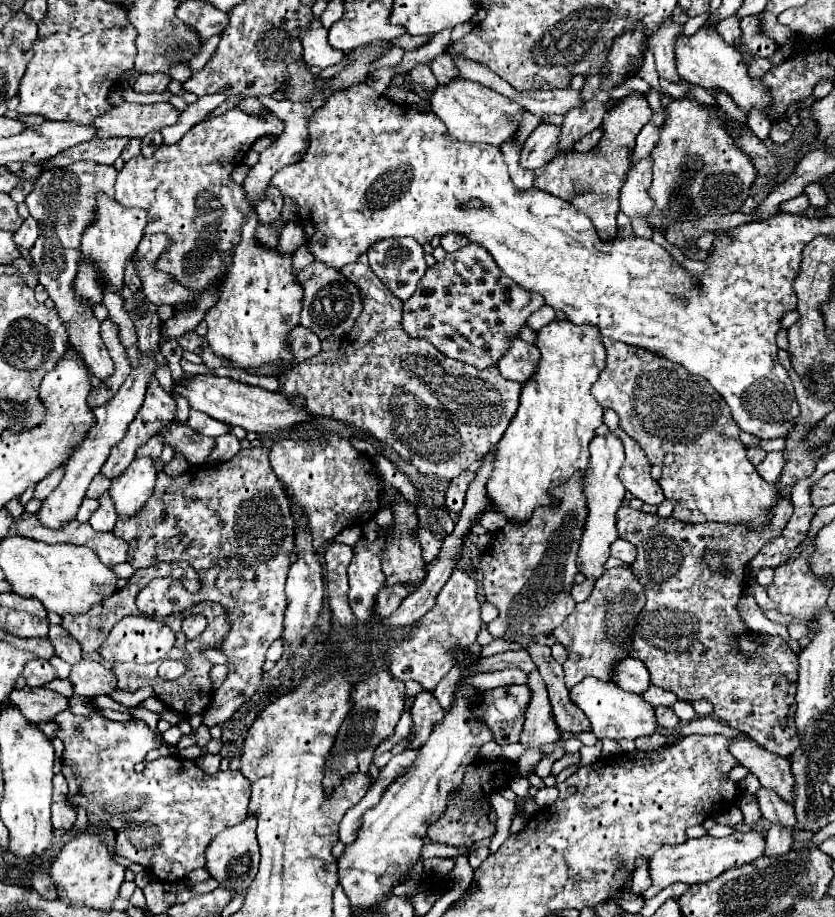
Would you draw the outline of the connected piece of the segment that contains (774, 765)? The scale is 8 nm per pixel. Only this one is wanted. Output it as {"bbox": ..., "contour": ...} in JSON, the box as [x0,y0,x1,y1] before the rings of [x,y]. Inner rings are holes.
{"bbox":[729,734,795,802],"contour":[[[745,734],[731,738],[729,752],[737,758],[741,766],[745,766],[749,772],[753,772],[759,778],[761,786],[775,790],[787,802],[793,802],[795,778],[791,774],[787,758],[767,752]]]}

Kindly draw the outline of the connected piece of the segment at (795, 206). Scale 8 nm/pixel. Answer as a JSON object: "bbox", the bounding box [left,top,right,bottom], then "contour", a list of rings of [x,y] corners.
{"bbox":[779,194,807,214],"contour":[[[801,194],[801,196],[797,196],[797,198],[793,198],[793,200],[789,200],[789,202],[781,202],[779,204],[781,208],[781,212],[789,212],[789,214],[801,214],[803,210],[807,210],[807,196],[805,194]]]}

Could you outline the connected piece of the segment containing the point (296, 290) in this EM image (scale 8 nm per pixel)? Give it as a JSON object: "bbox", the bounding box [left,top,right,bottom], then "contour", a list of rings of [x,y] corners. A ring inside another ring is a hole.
{"bbox":[115,108,303,370],"contour":[[[237,108],[227,110],[221,116],[201,120],[195,124],[177,144],[161,144],[153,156],[135,156],[125,162],[123,170],[117,176],[115,184],[115,200],[123,206],[137,206],[147,210],[147,228],[145,234],[167,234],[173,244],[171,248],[159,258],[157,268],[163,272],[173,274],[177,282],[183,282],[187,288],[195,292],[195,298],[201,296],[209,280],[223,280],[219,286],[219,300],[207,312],[207,342],[213,354],[223,356],[231,362],[233,368],[249,370],[261,364],[277,364],[277,362],[293,362],[293,354],[289,350],[289,332],[299,324],[303,288],[297,284],[291,258],[279,256],[277,250],[269,250],[255,240],[255,226],[257,214],[253,206],[247,202],[243,186],[237,186],[231,180],[231,170],[243,160],[255,140],[263,136],[273,136],[277,132],[277,118],[275,114],[267,112],[265,116],[251,116]],[[207,190],[223,204],[223,212],[215,210],[195,210],[195,198]]]}

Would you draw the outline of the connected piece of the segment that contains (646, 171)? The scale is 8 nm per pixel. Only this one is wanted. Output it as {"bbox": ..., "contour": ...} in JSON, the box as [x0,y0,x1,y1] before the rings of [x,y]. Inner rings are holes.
{"bbox":[621,158,653,218],"contour":[[[643,158],[641,162],[635,162],[631,166],[627,180],[621,188],[621,212],[629,218],[645,218],[651,212],[653,200],[647,194],[651,186],[651,174],[651,158]]]}

